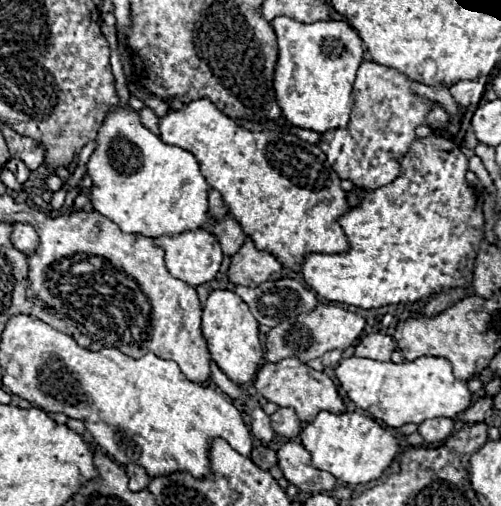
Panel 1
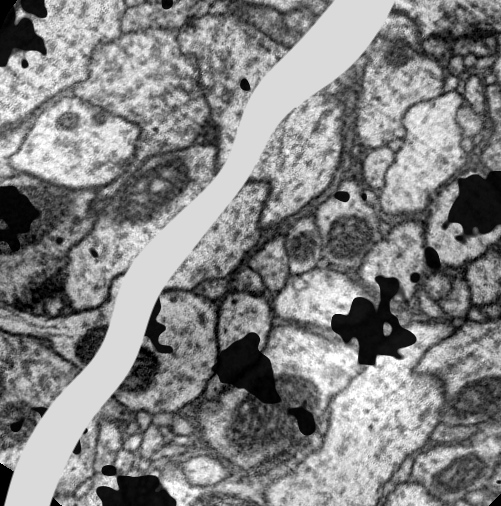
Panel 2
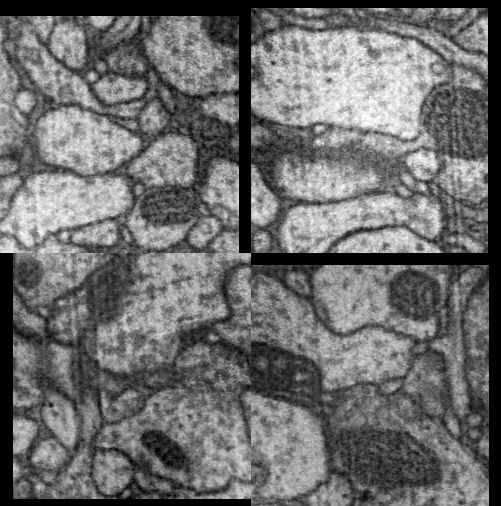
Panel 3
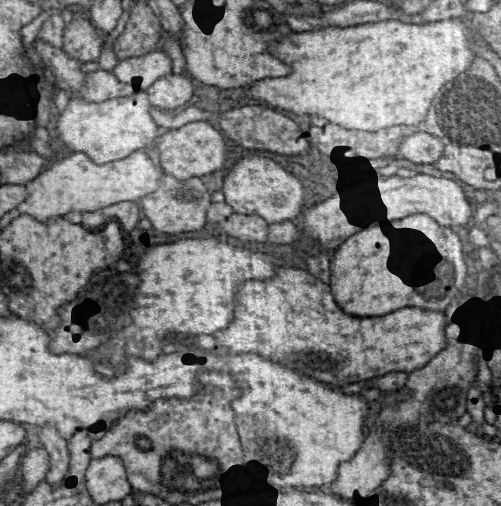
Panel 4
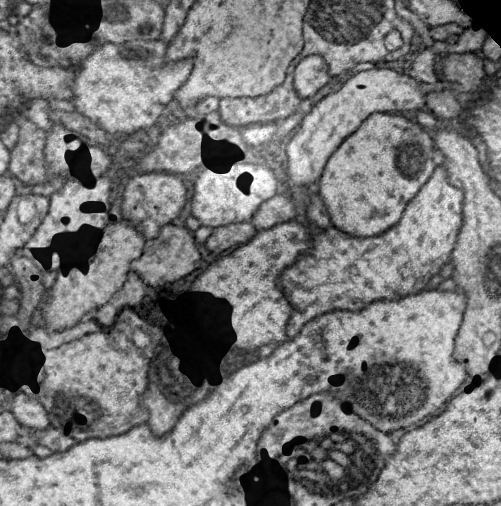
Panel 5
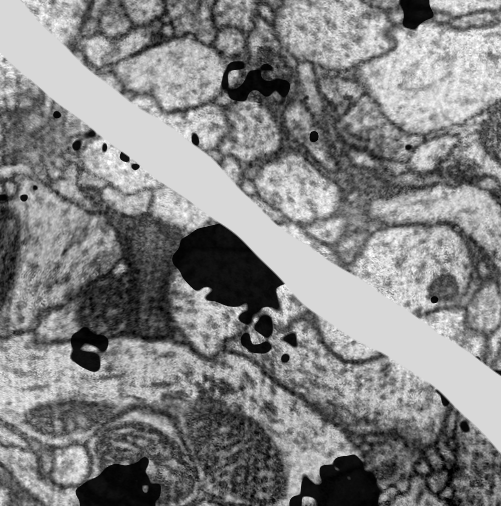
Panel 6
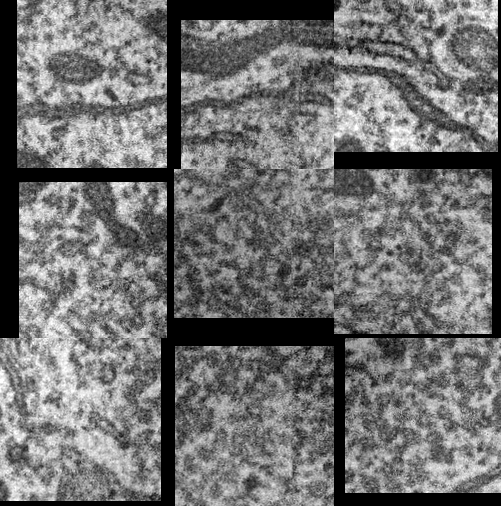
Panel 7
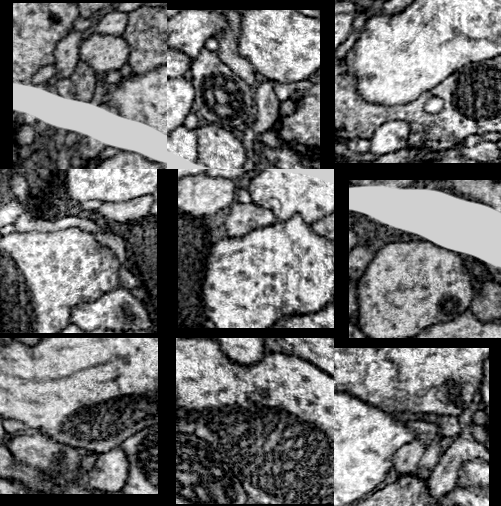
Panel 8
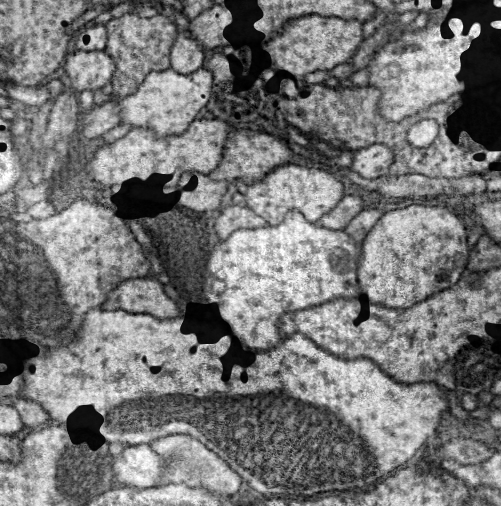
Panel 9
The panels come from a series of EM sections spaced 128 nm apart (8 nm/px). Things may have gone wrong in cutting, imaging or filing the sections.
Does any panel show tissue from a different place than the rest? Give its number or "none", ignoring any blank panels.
7

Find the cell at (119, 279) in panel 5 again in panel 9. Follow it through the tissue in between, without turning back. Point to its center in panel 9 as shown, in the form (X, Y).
(139, 158)

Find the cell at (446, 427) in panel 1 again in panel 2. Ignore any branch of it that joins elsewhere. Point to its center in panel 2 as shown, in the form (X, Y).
(471, 124)

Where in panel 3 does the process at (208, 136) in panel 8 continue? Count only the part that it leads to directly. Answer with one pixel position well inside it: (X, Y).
(171, 162)

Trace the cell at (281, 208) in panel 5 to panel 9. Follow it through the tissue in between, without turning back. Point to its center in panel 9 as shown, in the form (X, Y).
(338, 218)

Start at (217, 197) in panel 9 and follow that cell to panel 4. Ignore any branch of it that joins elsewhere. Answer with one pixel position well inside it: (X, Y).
(177, 206)

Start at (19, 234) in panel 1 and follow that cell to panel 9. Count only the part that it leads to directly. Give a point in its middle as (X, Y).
(374, 162)

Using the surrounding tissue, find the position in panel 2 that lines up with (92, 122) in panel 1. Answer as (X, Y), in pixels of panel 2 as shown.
(69, 364)

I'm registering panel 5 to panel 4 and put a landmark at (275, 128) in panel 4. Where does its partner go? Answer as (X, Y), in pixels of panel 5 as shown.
(194, 138)

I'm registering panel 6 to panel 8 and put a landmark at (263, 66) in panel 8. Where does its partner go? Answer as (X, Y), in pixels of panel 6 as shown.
(323, 49)

